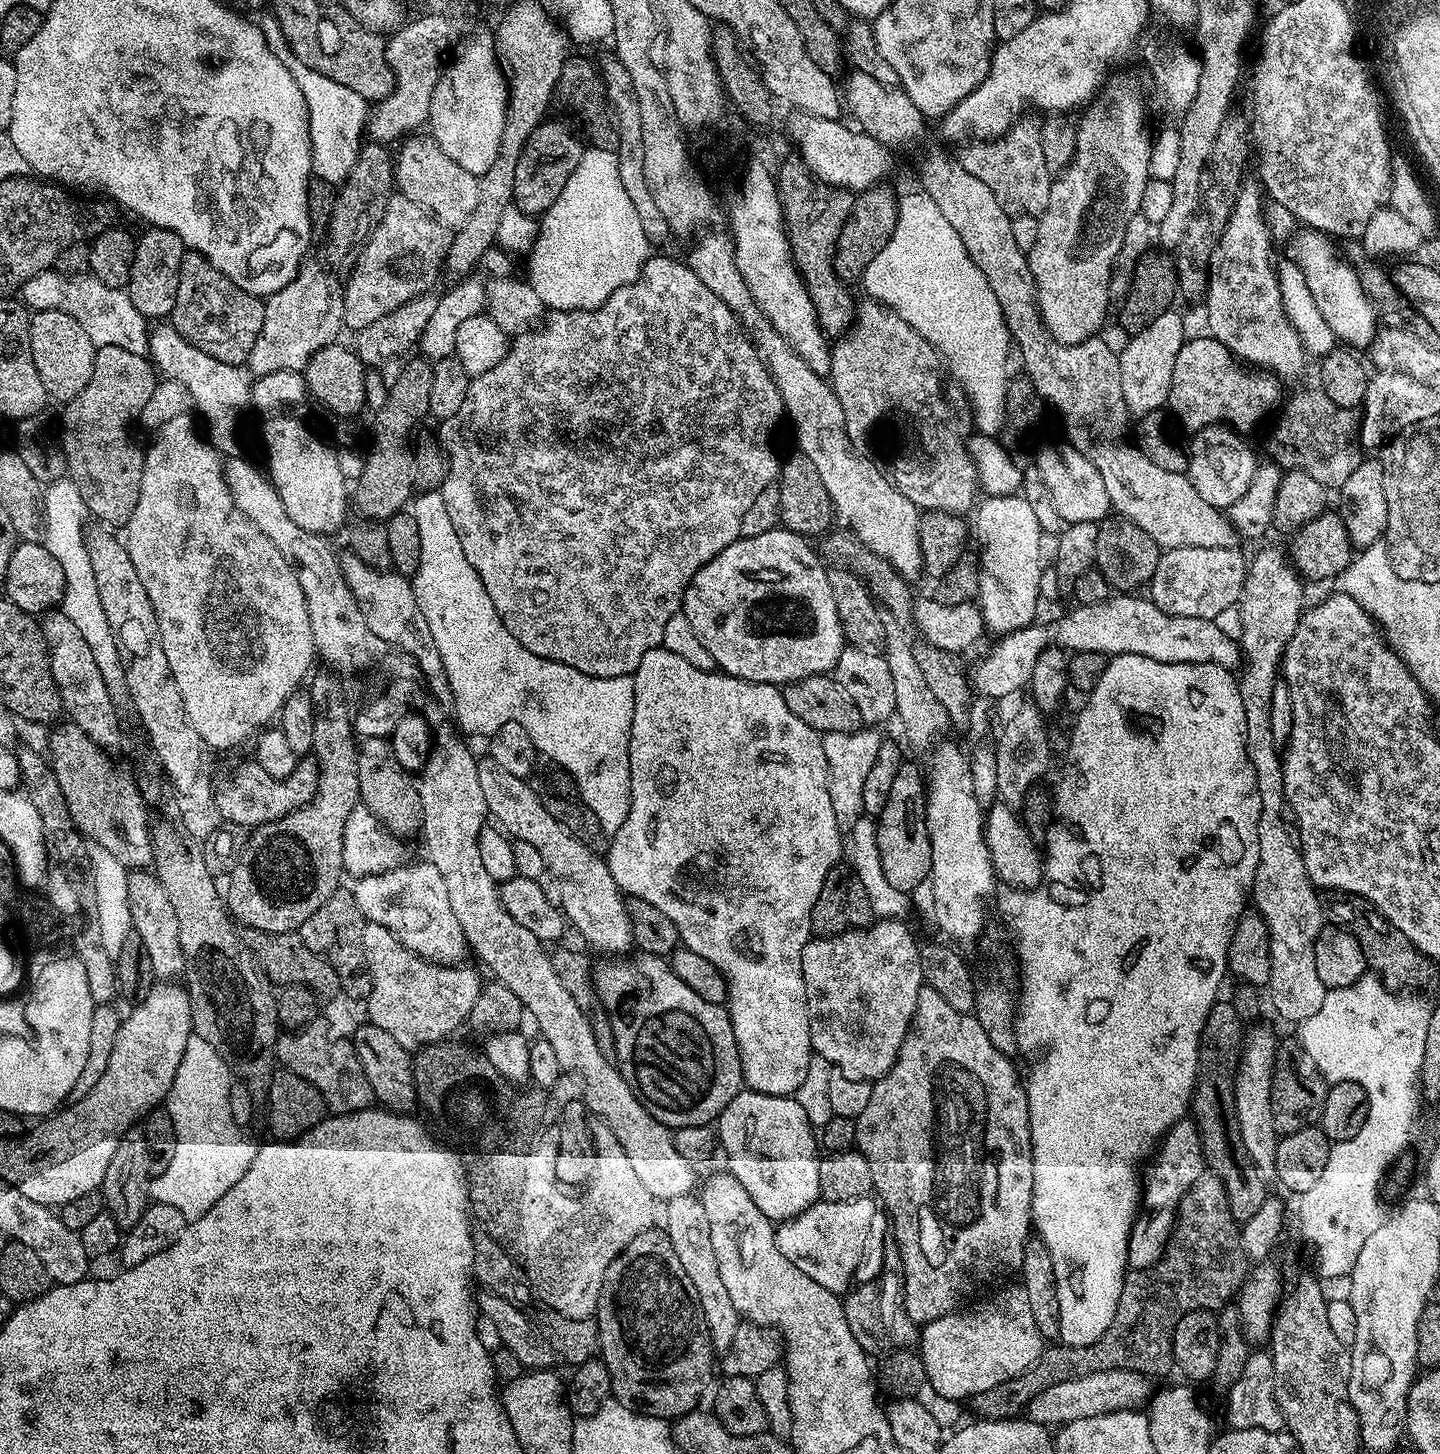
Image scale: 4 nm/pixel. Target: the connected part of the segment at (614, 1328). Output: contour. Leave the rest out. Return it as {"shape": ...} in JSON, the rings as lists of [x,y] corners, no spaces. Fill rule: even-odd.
{"shape":[[[663,1230],[643,1232],[634,1243],[622,1250],[622,1258],[614,1258],[606,1270],[606,1278],[602,1278],[602,1290],[596,1307],[595,1322],[600,1335],[599,1355],[606,1370],[610,1370],[612,1396],[622,1406],[646,1416],[657,1416],[669,1422],[697,1411],[704,1391],[713,1383],[714,1349],[710,1342],[710,1334],[706,1326],[706,1318],[702,1314],[702,1306],[698,1302],[698,1290],[686,1275],[678,1254],[674,1254],[674,1246],[670,1246],[670,1238]],[[654,1254],[654,1270],[644,1270],[638,1264],[636,1256],[652,1256]]]}

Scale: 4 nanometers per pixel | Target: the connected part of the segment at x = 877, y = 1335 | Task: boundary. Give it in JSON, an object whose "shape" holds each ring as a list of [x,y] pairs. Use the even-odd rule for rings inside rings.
{"shape":[[[888,1238],[883,1241],[885,1272],[877,1280],[868,1280],[865,1284],[857,1283],[843,1297],[846,1323],[850,1326],[850,1334],[862,1346],[862,1350],[869,1354],[887,1354],[898,1348],[911,1349],[919,1341],[920,1328],[906,1314],[904,1305],[904,1271],[902,1254],[895,1239]]]}

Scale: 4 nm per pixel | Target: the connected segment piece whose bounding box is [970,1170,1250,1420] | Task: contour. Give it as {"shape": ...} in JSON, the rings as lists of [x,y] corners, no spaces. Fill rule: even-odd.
{"shape":[[[1205,1170],[1186,1190],[1176,1211],[1176,1222],[1172,1229],[1172,1237],[1164,1248],[1164,1255],[1152,1268],[1137,1268],[1129,1271],[1124,1278],[1122,1294],[1118,1298],[1118,1310],[1114,1310],[1114,1322],[1094,1342],[1085,1348],[1070,1348],[1067,1346],[1048,1346],[1040,1353],[1036,1363],[1030,1365],[1020,1376],[1002,1382],[1002,1386],[994,1386],[994,1390],[982,1390],[982,1394],[971,1397],[970,1405],[981,1420],[1010,1420],[1019,1417],[1031,1400],[1042,1390],[1054,1386],[1058,1382],[1066,1382],[1070,1378],[1078,1378],[1086,1374],[1094,1374],[1102,1370],[1128,1368],[1131,1372],[1143,1372],[1149,1378],[1157,1378],[1163,1372],[1173,1371],[1172,1335],[1174,1326],[1188,1312],[1199,1308],[1219,1310],[1229,1303],[1239,1293],[1240,1287],[1250,1271],[1249,1261],[1240,1249],[1240,1228],[1238,1221],[1230,1214],[1230,1202],[1226,1198],[1224,1184],[1213,1172]]]}

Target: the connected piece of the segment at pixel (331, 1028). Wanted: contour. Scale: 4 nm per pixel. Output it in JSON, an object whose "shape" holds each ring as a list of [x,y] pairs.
{"shape":[[[315,1018],[291,1034],[280,1034],[275,1050],[277,1061],[287,1071],[298,1074],[298,1078],[306,1078],[306,1082],[322,1094],[329,1113],[347,1114],[373,1107],[372,1086],[362,1070],[362,1062],[358,1062],[356,1047],[347,1035],[338,1031],[331,1019]]]}

